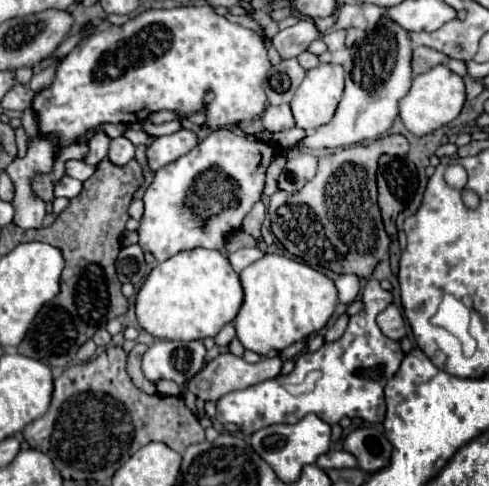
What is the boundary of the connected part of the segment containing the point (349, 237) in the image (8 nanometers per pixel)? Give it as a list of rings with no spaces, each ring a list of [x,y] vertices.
[[[392,134],[386,138],[380,138],[372,144],[356,144],[350,148],[342,148],[334,154],[328,154],[318,160],[318,172],[316,176],[306,182],[306,186],[300,192],[288,194],[278,190],[270,198],[268,214],[272,220],[272,232],[274,236],[284,244],[284,248],[298,256],[302,262],[314,266],[314,268],[328,268],[336,274],[356,274],[358,278],[370,278],[372,270],[380,262],[382,254],[388,252],[390,238],[382,226],[378,202],[376,202],[376,168],[378,158],[382,154],[388,156],[402,156],[408,152],[408,140],[404,136]]]

